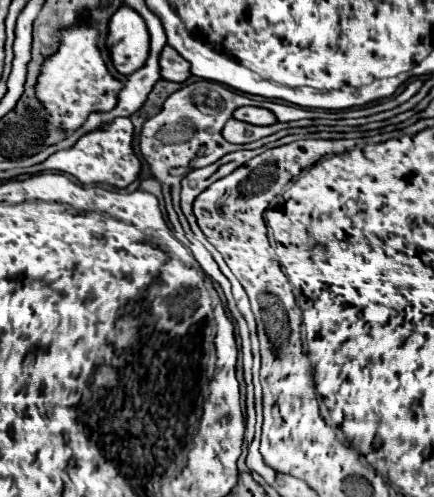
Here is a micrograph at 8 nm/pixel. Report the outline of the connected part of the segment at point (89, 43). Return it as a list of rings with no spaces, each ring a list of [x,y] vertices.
[[[82,19],[82,23],[76,23],[62,31],[62,45],[60,45],[58,53],[48,57],[42,65],[42,73],[40,73],[40,79],[36,85],[38,99],[42,101],[42,105],[46,105],[46,111],[50,113],[54,125],[64,131],[78,129],[78,125],[82,125],[82,121],[86,121],[86,117],[92,111],[110,111],[118,101],[116,95],[118,95],[118,89],[122,87],[122,83],[118,79],[114,79],[110,75],[110,71],[106,69],[104,59],[96,47],[96,39],[98,39],[98,31],[92,25],[86,25],[86,19]]]

